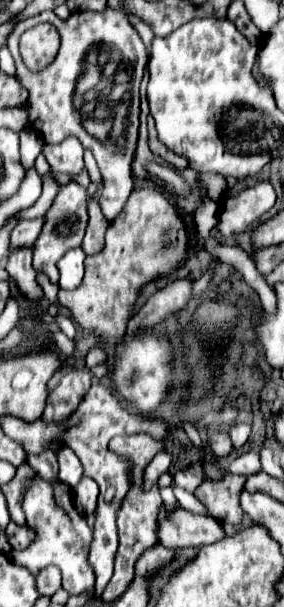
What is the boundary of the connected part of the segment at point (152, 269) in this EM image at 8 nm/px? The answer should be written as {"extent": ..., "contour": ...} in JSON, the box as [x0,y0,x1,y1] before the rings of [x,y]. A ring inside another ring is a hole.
{"extent":[58,188,188,340],"contour":[[[140,188],[130,194],[124,212],[108,224],[104,248],[86,258],[86,274],[78,288],[60,290],[58,302],[68,308],[72,320],[92,334],[118,340],[126,336],[128,320],[140,292],[156,280],[168,278],[188,262],[188,228],[176,206],[152,188]]]}

